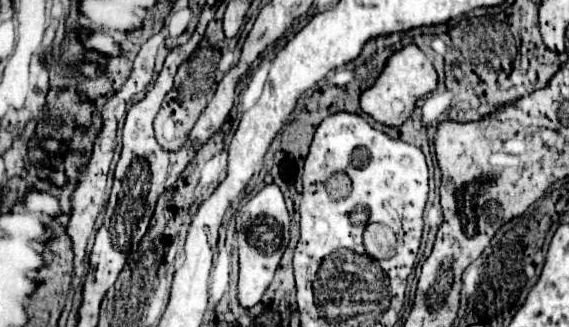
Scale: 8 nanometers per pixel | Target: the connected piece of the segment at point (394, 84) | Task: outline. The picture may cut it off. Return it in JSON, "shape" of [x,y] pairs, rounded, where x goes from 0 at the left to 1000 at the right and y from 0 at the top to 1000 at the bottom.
{"shape":[[[717,135],[707,153],[692,159],[678,183],[661,251],[640,281],[633,281],[633,330],[661,373],[671,373],[678,385],[703,385],[724,349],[728,312],[766,269],[766,245],[770,232],[756,177],[731,135]]]}

